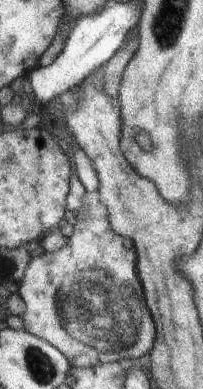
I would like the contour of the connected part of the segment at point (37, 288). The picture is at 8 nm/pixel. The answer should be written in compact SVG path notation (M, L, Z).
M76 216L73 220L75 220L75 222L73 222L73 233L63 248L60 248L57 252L45 251L44 254L40 254L39 256L33 255L29 261L29 266L27 266L27 270L25 270L25 274L21 279L21 286L19 286L18 290L19 296L21 296L25 303L25 314L22 316L24 330L29 334L34 334L42 338L47 344L51 344L53 348L57 348L57 350L67 358L71 367L94 367L99 362L120 361L125 360L125 357L135 359L143 356L143 354L147 354L147 352L151 352L153 342L155 342L155 328L153 328L153 318L151 318L149 310L145 308L143 288L141 288L139 278L137 278L137 268L135 268L135 266L137 266L137 256L135 256L135 246L133 246L133 242L131 242L129 238L117 236L117 234L111 230L107 218L87 216L86 219L83 219L82 217Z

